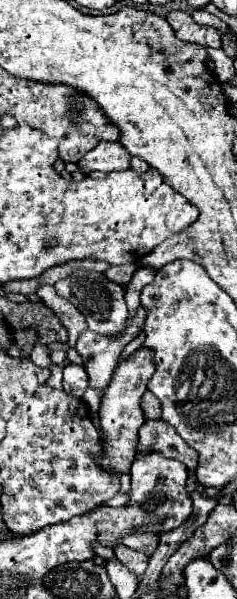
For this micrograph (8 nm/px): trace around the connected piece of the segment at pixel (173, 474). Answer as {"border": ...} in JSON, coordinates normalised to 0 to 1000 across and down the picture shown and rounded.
{"border":[[[658,755],[574,761],[557,785],[549,785],[549,795],[557,795],[557,818],[549,818],[540,841],[591,841],[624,855],[624,861],[650,865],[650,871],[591,881],[591,888],[641,888],[641,891],[717,888],[717,885],[751,881],[785,865],[802,865],[810,831],[802,831],[802,821],[785,815],[793,785],[768,771],[709,768]]]}

